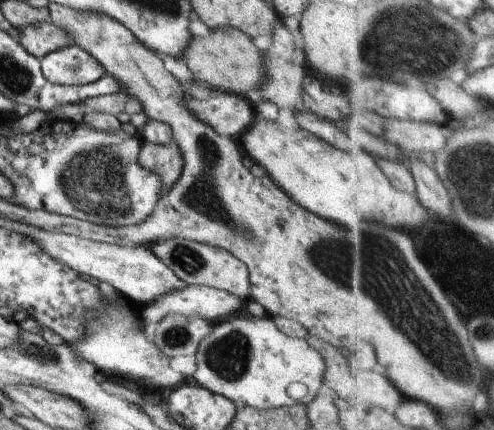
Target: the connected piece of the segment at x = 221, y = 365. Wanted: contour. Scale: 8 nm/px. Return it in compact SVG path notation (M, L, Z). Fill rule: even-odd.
M267 315L260 318L233 316L212 323L208 335L200 339L194 359L196 368L191 377L195 379L197 385L230 399L236 408L248 406L258 410L268 410L287 408L296 403L307 406L321 390L324 390L322 374L325 362L321 354L308 346L306 340L296 336L290 337L276 329L271 317Z

